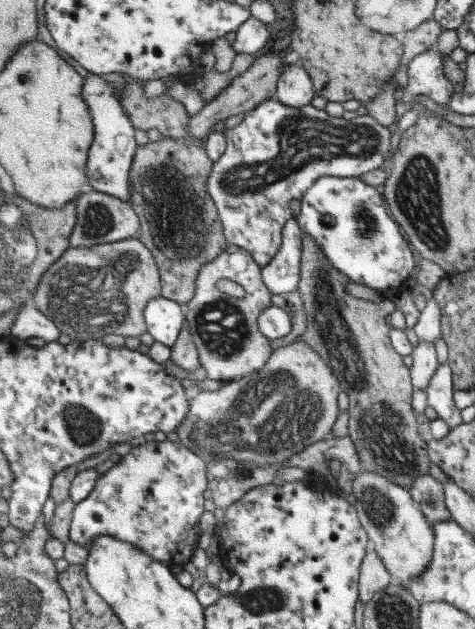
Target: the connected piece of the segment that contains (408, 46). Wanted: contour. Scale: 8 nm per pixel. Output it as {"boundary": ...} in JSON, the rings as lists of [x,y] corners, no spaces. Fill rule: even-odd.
{"boundary":[[[431,19],[415,30],[402,34],[400,38],[403,43],[403,64],[408,66],[415,57],[435,48],[443,31],[445,30],[441,23]]]}

